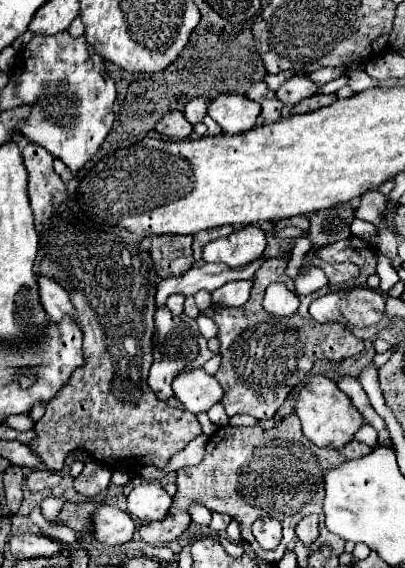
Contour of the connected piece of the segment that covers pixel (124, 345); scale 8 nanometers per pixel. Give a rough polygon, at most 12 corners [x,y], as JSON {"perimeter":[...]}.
{"perimeter":[[23,147],[35,273],[77,309],[83,359],[35,423],[69,451],[163,469],[201,435],[147,385],[149,251],[67,231],[53,155]]}

